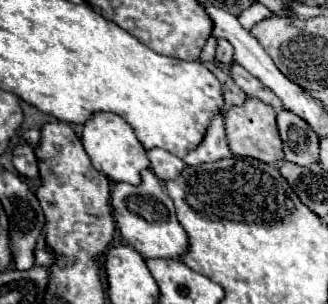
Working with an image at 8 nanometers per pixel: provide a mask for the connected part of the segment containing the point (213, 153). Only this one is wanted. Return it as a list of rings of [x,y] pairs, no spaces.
[[[218,112],[210,120],[210,126],[200,146],[188,152],[184,156],[184,162],[190,166],[196,166],[196,164],[204,164],[204,162],[212,162],[212,160],[220,160],[228,156],[232,156],[232,152],[230,152],[230,146],[226,142],[226,132],[224,132],[224,112]]]

